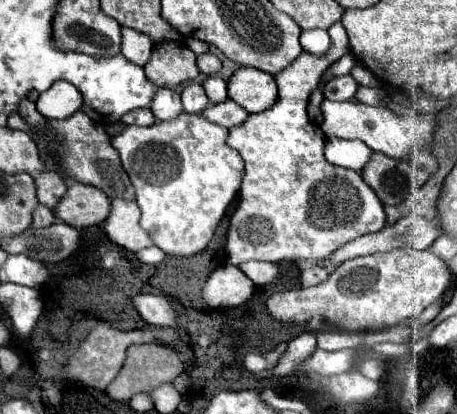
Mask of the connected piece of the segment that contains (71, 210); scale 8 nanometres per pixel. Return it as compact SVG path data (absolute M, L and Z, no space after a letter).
M79 182L67 186L67 194L53 208L55 218L77 230L103 222L107 214L109 198L99 188Z

